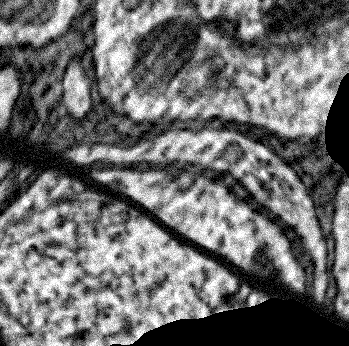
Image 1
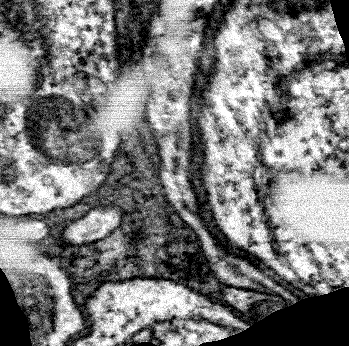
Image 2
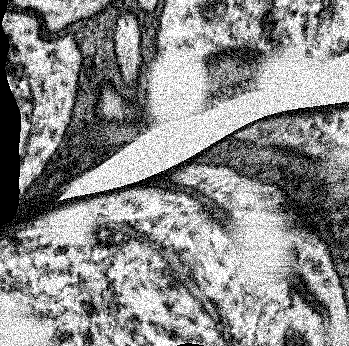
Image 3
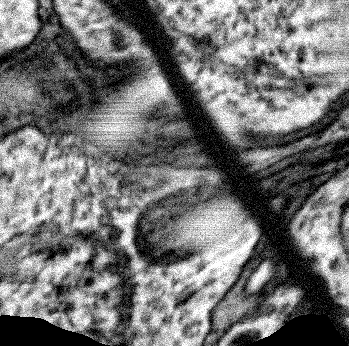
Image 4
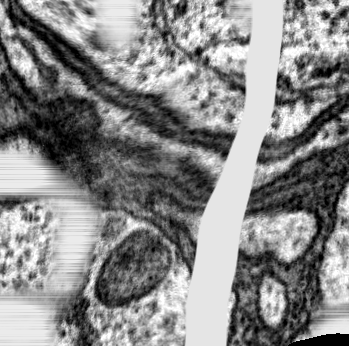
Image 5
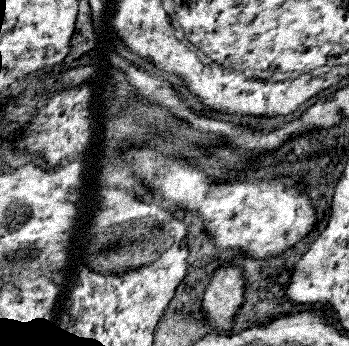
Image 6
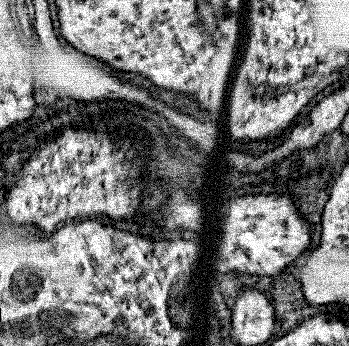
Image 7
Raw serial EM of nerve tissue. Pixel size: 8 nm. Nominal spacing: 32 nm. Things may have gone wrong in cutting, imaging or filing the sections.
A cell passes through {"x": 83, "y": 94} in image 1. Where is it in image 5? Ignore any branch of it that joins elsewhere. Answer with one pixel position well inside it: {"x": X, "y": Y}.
{"x": 272, "y": 292}

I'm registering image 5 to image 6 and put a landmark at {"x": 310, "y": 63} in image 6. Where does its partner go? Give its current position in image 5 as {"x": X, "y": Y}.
{"x": 308, "y": 80}

